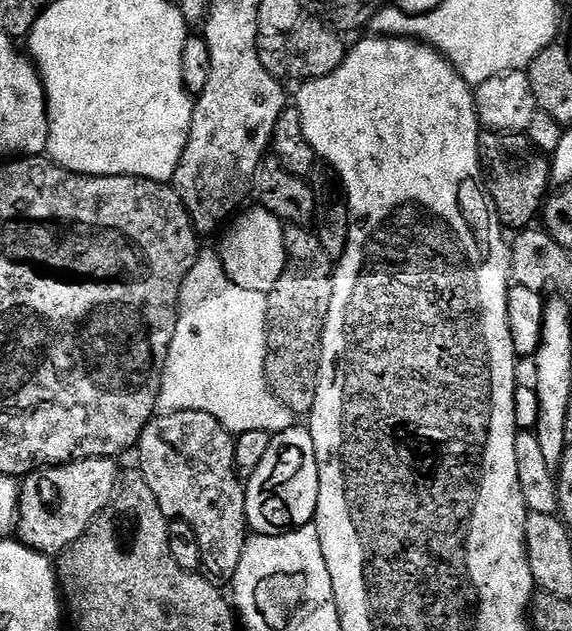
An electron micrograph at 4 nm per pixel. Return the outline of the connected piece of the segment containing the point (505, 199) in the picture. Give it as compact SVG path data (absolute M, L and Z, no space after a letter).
M482 132L478 136L478 164L494 213L503 227L510 232L533 227L552 186L547 155L539 154L525 133Z

